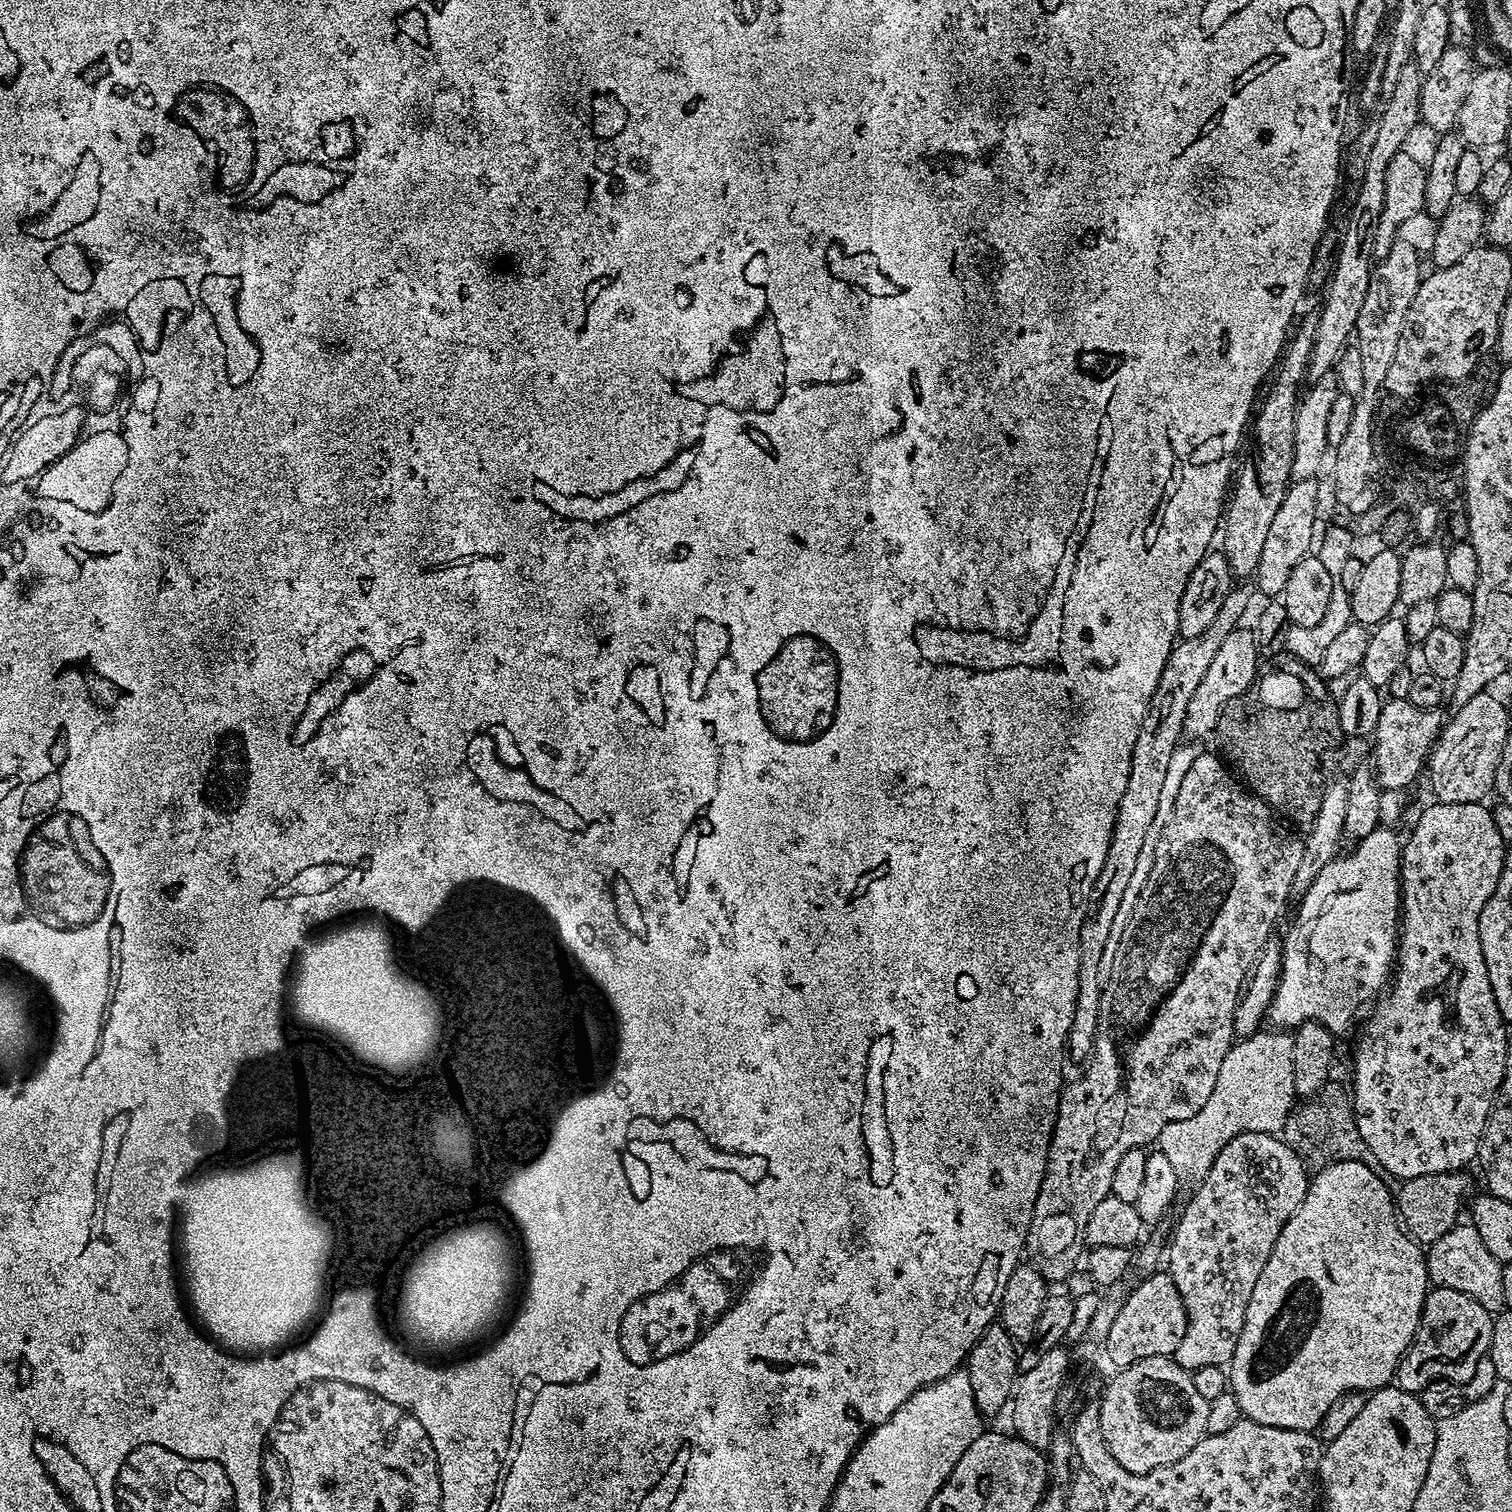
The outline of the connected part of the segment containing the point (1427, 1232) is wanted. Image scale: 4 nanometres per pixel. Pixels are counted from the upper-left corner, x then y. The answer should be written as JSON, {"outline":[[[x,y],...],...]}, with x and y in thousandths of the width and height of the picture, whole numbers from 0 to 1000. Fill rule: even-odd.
{"outline":[[[970,774],[954,775],[954,776],[940,776],[938,779],[928,781],[922,788],[924,805],[929,813],[937,823],[948,823],[956,813],[959,813],[966,806],[966,798],[974,780]]]}

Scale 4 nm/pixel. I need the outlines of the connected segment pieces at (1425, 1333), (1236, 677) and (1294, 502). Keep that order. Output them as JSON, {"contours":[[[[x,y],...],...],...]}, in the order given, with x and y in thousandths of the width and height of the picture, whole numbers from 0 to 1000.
{"contours":[[[[948,851],[940,864],[938,880],[934,889],[926,898],[922,911],[923,917],[938,921],[950,913],[961,913],[962,915],[972,914],[978,901],[984,896],[987,887],[987,868],[967,853]]],[[[821,414],[816,416],[808,424],[803,438],[800,438],[800,442],[798,442],[798,448],[792,451],[792,456],[790,456],[790,460],[787,461],[787,467],[784,467],[782,483],[784,487],[796,487],[798,484],[799,486],[804,485],[808,467],[811,467],[813,462],[819,462],[819,459],[821,459],[831,450],[832,446],[831,422],[826,416],[825,418],[824,415]]],[[[870,317],[858,317],[852,321],[852,325],[848,329],[848,335],[845,335],[845,340],[843,340],[843,343],[840,345],[840,351],[837,353],[837,358],[835,360],[835,369],[832,372],[829,379],[829,386],[836,396],[844,396],[849,392],[851,388],[851,382],[853,382],[853,377],[861,372],[861,369],[866,367],[869,362],[869,355],[871,354],[870,351],[870,330],[873,328],[873,323],[870,321]]]]}

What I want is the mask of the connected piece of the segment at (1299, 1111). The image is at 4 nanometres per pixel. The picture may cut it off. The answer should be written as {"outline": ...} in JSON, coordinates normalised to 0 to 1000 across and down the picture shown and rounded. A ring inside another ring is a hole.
{"outline":[[[883,716],[876,718],[874,722],[870,725],[858,729],[851,739],[848,753],[852,756],[853,761],[858,763],[858,766],[866,774],[872,774],[884,770],[885,769],[901,769],[901,771],[906,771],[914,779],[917,784],[921,782],[921,778],[913,772],[911,766],[906,761],[906,758],[901,755],[901,750],[898,750],[897,739],[894,737],[892,728],[886,723],[886,720]]]}

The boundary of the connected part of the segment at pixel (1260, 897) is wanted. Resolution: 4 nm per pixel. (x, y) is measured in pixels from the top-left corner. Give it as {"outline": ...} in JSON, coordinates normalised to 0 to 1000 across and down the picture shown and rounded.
{"outline":[[[792,499],[788,505],[787,509],[784,509],[784,515],[782,515],[782,520],[779,522],[779,526],[776,528],[775,538],[765,553],[763,570],[761,579],[758,581],[758,586],[755,586],[755,589],[751,593],[750,597],[745,604],[746,609],[744,610],[741,619],[739,616],[739,621],[734,630],[735,633],[734,647],[729,655],[729,661],[726,665],[726,680],[724,684],[722,697],[718,704],[720,707],[717,709],[717,714],[712,714],[710,717],[704,716],[700,725],[697,740],[694,743],[693,768],[691,770],[690,778],[684,795],[679,818],[679,828],[679,830],[680,828],[683,830],[681,831],[681,835],[694,848],[706,847],[707,843],[712,841],[714,836],[712,835],[714,833],[715,835],[718,828],[717,819],[718,808],[721,803],[724,803],[724,798],[726,798],[726,795],[729,795],[729,792],[735,789],[737,773],[739,771],[742,763],[745,763],[745,761],[759,758],[761,754],[763,756],[767,752],[768,747],[772,743],[780,745],[784,739],[790,739],[790,737],[792,737],[792,734],[798,731],[803,721],[803,716],[806,716],[806,708],[808,708],[808,700],[811,700],[813,693],[816,690],[815,674],[821,649],[825,646],[828,637],[831,636],[835,626],[842,618],[841,610],[846,607],[849,597],[854,593],[856,578],[858,578],[858,572],[861,570],[862,555],[859,552],[857,554],[851,544],[844,545],[845,540],[839,534],[839,531],[823,521],[813,510],[813,506],[806,499],[804,500]]]}

